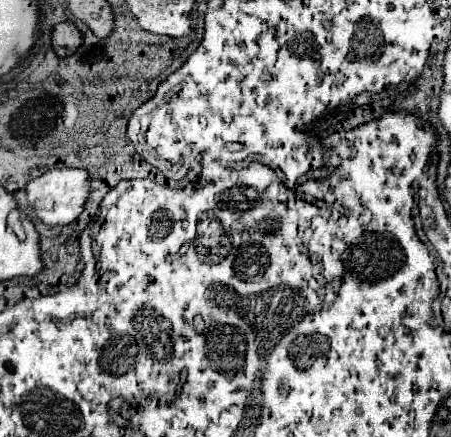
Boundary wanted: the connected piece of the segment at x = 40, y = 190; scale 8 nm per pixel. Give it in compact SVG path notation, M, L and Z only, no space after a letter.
M49 169L41 177L35 177L27 183L29 203L33 203L37 217L49 227L73 223L85 209L89 193L91 193L91 181L85 169Z

